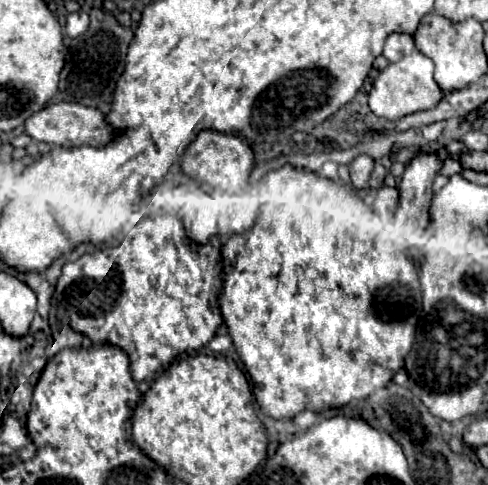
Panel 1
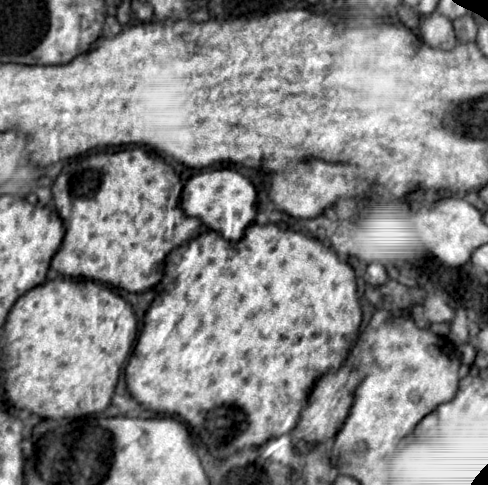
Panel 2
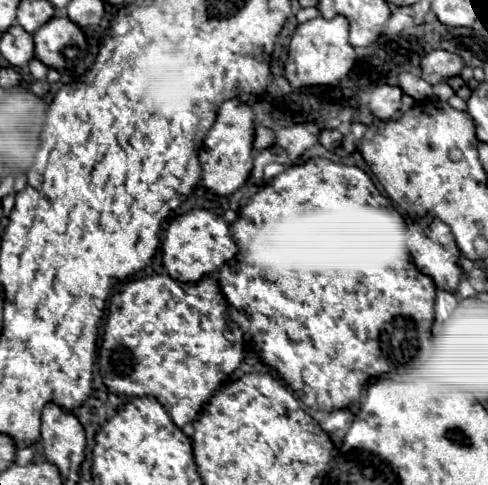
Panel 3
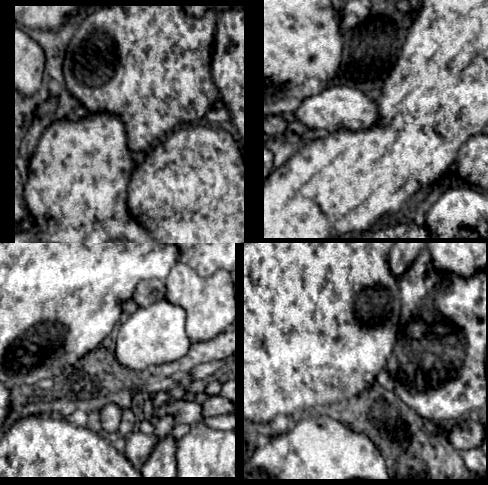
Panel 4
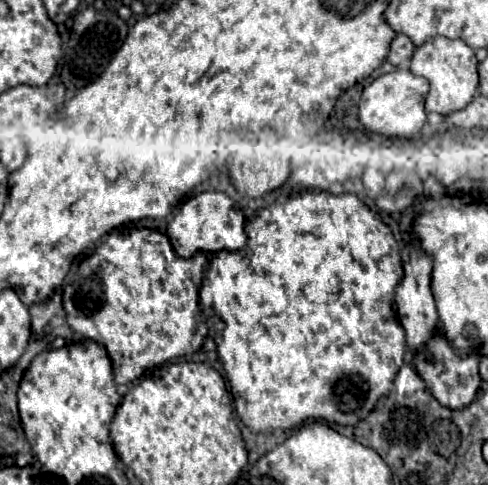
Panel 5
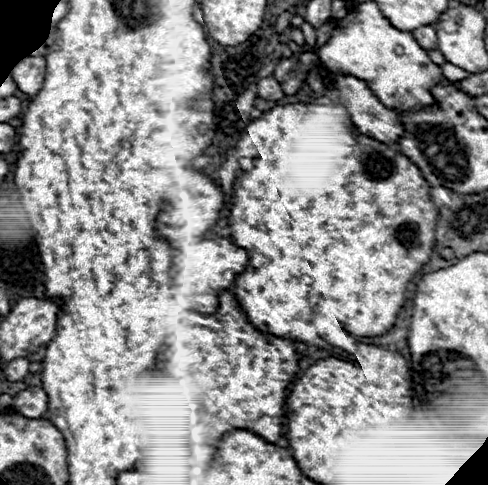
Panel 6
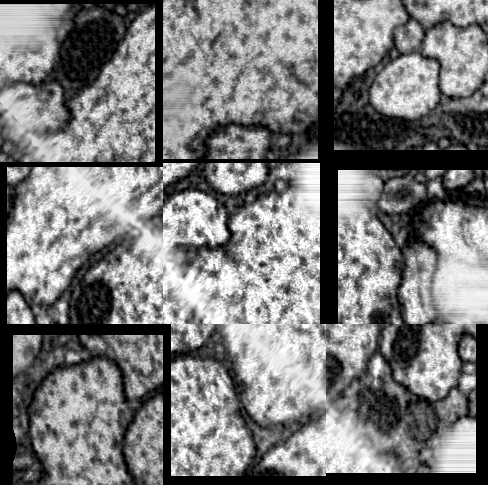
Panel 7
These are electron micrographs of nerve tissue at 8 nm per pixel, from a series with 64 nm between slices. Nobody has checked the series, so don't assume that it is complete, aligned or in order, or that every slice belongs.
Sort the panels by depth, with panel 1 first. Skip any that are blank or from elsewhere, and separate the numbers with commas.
1, 4, 6, 7, 5, 2, 3

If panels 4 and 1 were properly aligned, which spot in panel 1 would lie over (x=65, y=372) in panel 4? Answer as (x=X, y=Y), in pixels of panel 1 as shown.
(x=316, y=125)

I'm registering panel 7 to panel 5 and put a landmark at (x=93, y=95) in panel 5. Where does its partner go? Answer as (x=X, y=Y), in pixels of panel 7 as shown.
(x=87, y=94)

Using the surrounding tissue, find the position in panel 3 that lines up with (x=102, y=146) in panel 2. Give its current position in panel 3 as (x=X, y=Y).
(x=96, y=329)

